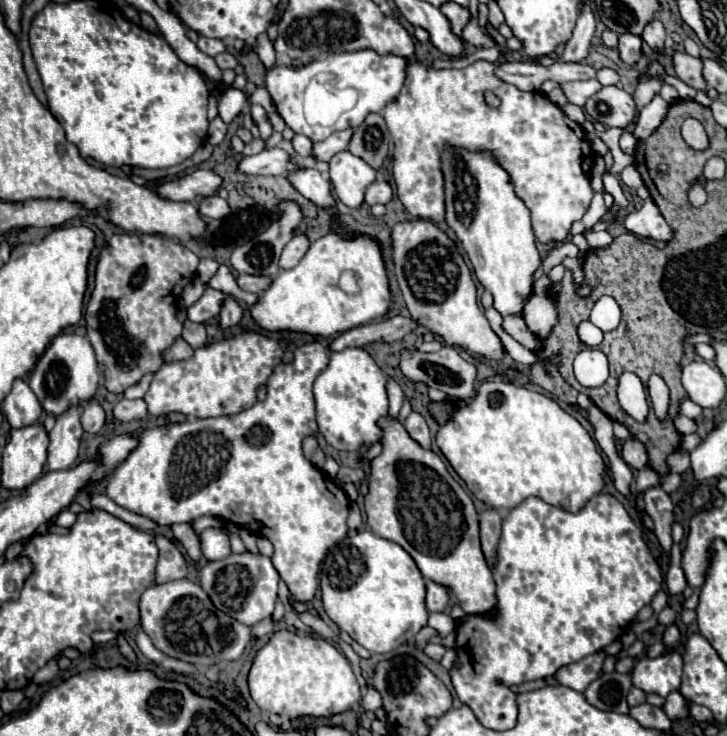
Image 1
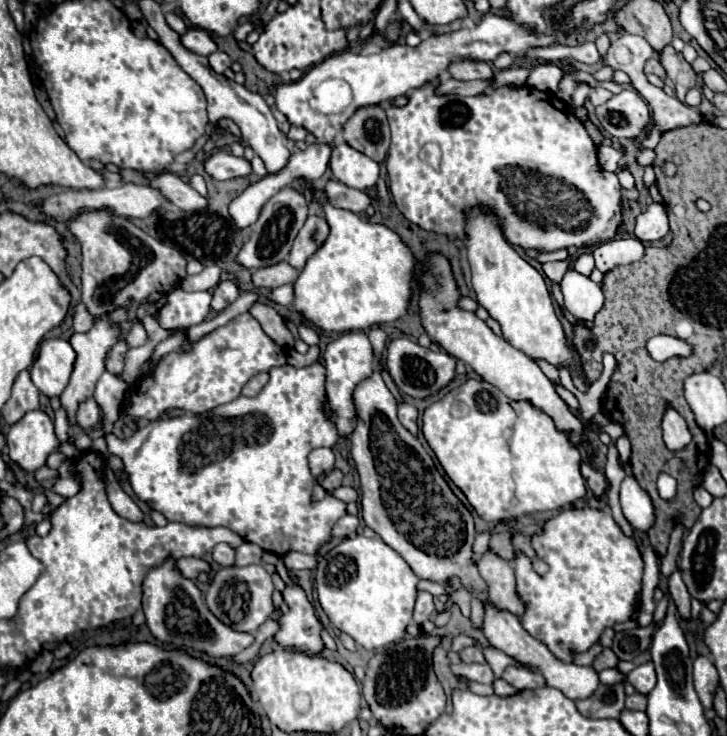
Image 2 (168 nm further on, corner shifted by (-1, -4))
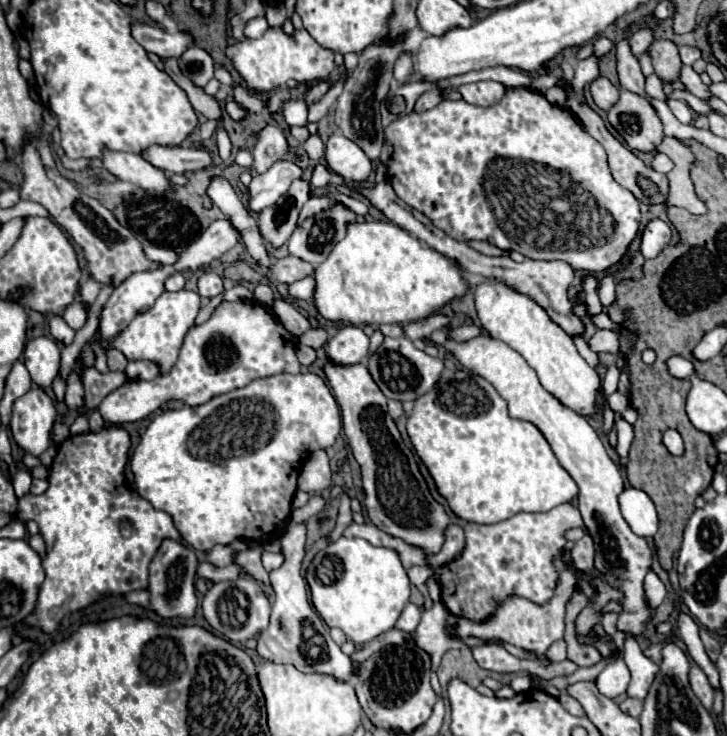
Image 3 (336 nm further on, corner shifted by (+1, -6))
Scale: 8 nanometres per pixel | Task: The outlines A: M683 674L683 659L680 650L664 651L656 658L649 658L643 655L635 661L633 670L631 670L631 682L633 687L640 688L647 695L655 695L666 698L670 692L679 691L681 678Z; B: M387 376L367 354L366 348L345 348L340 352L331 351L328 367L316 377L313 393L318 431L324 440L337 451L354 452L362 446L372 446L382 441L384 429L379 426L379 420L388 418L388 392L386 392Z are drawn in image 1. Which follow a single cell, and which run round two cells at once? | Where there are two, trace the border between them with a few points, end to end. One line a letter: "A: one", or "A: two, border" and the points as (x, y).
A: one
B: one

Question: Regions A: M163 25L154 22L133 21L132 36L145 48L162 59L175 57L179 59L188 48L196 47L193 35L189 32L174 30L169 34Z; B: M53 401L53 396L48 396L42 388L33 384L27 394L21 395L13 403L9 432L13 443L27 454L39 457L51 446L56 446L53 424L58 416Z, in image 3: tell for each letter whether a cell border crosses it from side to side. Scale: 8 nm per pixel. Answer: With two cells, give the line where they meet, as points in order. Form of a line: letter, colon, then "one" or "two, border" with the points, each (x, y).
A: one
B: one

